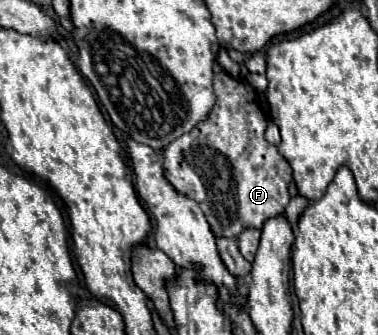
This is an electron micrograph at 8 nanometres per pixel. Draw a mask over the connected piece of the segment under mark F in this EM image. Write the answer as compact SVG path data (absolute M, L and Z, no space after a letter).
M219 72L213 80L217 102L209 116L199 122L189 134L183 134L175 142L171 142L163 152L163 168L167 180L175 186L177 192L191 196L199 202L207 222L215 236L235 238L243 228L261 228L267 216L279 216L289 202L289 182L293 180L293 170L289 162L279 154L279 150L265 140L267 116L263 114L257 94L245 82L235 80L227 72Z

